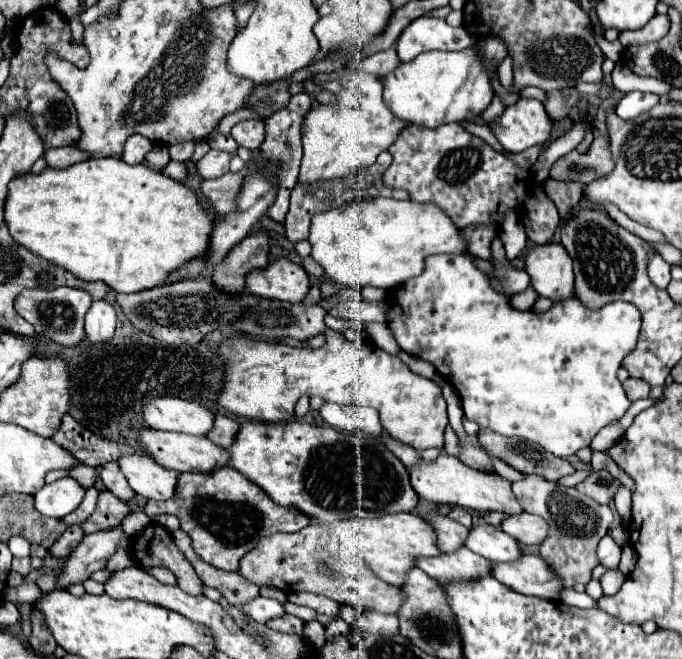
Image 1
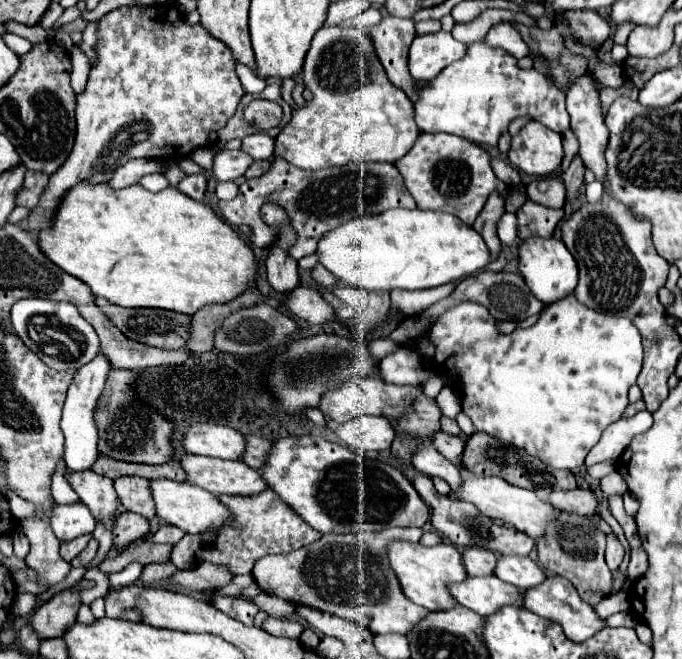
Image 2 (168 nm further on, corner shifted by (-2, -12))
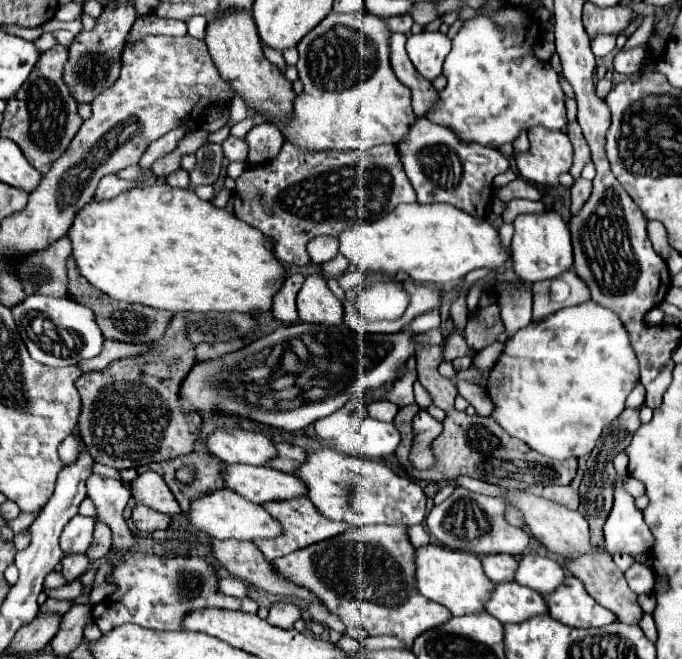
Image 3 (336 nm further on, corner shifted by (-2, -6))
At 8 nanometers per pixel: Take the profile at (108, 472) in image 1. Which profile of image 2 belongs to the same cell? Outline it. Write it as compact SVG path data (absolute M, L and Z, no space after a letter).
M121 476L115 480L115 490L119 494L121 504L135 514L141 514L145 518L153 518L157 514L153 504L153 494L149 490L149 482L145 478L133 478L133 476Z

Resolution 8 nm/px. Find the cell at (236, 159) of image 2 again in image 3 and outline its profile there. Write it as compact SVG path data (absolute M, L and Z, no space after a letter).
M229 136L223 142L223 154L225 154L225 158L229 162L245 162L245 158L247 158L247 144L245 144L245 140Z

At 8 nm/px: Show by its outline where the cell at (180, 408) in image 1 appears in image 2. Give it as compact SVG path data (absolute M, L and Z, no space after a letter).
M193 424L185 438L183 446L189 454L213 456L223 460L241 460L247 440L245 434L219 424Z

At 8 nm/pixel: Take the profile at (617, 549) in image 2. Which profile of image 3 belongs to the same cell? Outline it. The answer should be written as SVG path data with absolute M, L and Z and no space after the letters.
M627 476L619 478L615 490L615 504L613 510L603 526L605 532L605 550L615 556L619 552L637 556L645 554L653 546L653 536L643 522L641 510L635 508L635 500L623 490L623 482Z

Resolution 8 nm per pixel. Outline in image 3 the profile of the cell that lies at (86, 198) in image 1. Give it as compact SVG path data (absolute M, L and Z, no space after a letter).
M165 182L131 188L109 202L93 198L85 204L67 232L73 252L71 258L81 276L113 300L137 302L169 312L265 312L281 288L283 266L273 256L261 232L233 214L215 208L211 202L197 198L193 190L171 188Z

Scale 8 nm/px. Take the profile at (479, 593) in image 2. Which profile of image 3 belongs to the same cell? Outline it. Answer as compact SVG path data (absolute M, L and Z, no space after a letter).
M517 582L495 584L493 592L485 600L485 608L501 622L523 622L547 612L543 596Z

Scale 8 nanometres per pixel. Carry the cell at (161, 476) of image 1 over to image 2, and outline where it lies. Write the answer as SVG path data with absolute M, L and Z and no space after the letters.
M153 480L151 482L155 506L157 506L157 516L163 518L165 522L179 526L187 534L203 534L203 532L219 532L227 526L231 512L225 504L219 502L217 496L211 492L205 492L199 486L193 486L189 482L173 482L173 480Z

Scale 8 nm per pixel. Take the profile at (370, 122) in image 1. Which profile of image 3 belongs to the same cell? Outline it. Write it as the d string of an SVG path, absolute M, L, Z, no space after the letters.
M365 8L355 12L355 14L337 14L337 12L331 12L325 22L321 22L319 26L315 26L305 38L303 42L297 44L297 50L299 50L299 62L297 62L297 70L299 70L299 80L303 82L303 94L299 98L295 98L293 102L293 114L291 118L285 120L285 124L281 126L281 132L283 132L283 138L293 142L293 146L297 146L299 150L303 152L323 152L323 150L369 150L373 146L379 146L379 144L399 144L401 138L405 138L405 134L409 132L409 126L417 120L417 114L413 112L411 108L411 92L407 86L403 86L397 76L393 74L391 70L391 64L389 64L389 30L383 22L383 18L379 16L373 16L369 14Z

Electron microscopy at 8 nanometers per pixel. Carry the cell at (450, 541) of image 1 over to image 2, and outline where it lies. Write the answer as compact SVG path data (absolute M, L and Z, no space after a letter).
M465 548L463 562L469 576L491 576L497 566L497 554L483 548Z

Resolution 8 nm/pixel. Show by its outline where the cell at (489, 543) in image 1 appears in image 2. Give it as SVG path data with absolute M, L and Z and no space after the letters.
M501 556L495 574L523 592L539 586L547 578L547 574L529 556Z

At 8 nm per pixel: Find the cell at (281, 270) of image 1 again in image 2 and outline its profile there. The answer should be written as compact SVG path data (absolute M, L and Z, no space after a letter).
M297 286L287 294L287 308L309 324L327 324L337 318L333 306L325 302L317 290L305 286Z

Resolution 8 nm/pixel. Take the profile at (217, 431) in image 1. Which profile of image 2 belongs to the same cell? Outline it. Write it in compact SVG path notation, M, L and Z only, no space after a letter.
M247 436L247 450L243 456L243 462L255 470L261 470L265 464L267 454L271 452L273 442L261 436Z

